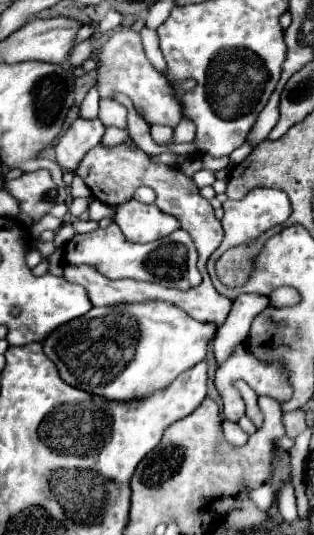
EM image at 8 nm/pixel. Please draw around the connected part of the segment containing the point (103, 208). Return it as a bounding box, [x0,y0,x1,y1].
[88,199,114,221]

